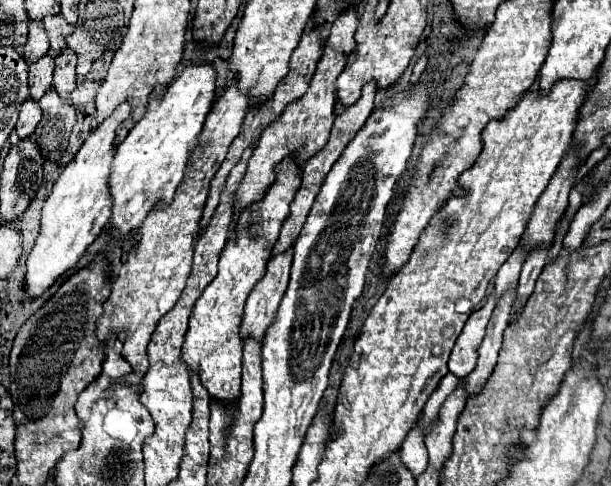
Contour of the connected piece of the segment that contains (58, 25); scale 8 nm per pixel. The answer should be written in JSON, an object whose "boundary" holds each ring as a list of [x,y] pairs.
{"boundary":[[[56,16],[56,18],[46,18],[44,22],[44,28],[46,28],[46,34],[48,34],[48,40],[50,40],[50,50],[48,50],[48,56],[56,58],[62,54],[62,46],[66,46],[66,34],[72,34],[74,32],[74,26],[70,26],[62,16]]]}

